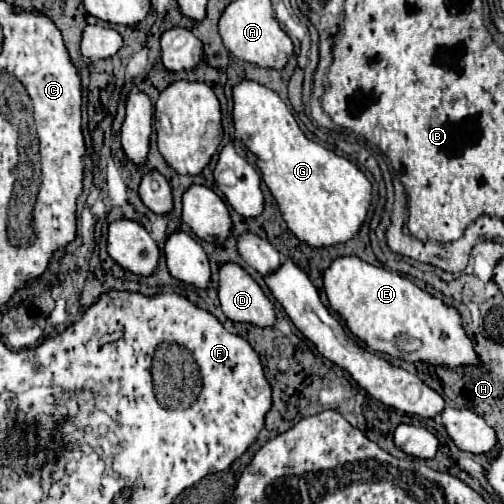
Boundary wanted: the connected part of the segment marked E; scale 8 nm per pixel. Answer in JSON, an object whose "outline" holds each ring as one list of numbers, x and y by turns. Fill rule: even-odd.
{"outline":[[341,257,325,271,323,283,331,307,347,321,351,333,365,341,369,349,391,357,403,357,405,361,423,361,447,369,457,369,461,365,481,367,481,359,463,329,459,311,453,305,443,303,443,299,419,289,403,275,369,265,359,257],[399,333,409,333,411,337,421,339,423,347,415,353,399,355,395,345]]}

